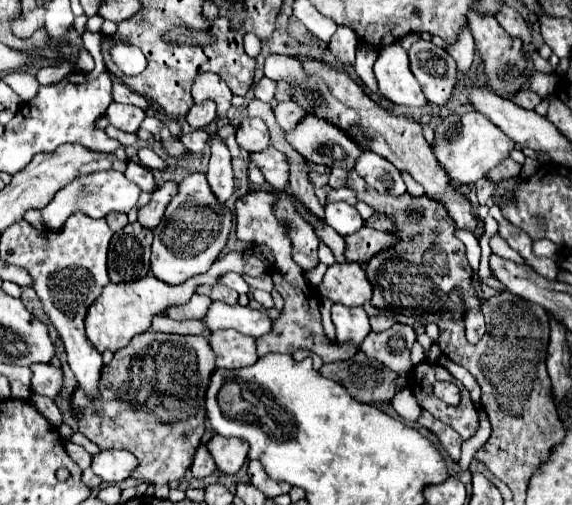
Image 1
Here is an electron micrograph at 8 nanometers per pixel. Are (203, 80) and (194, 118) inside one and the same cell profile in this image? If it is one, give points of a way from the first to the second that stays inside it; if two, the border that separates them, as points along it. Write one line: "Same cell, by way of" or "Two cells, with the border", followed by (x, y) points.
Two cells, with the border (194, 104), (202, 103), (207, 99), (212, 99), (212, 102), (216, 103), (218, 117)

